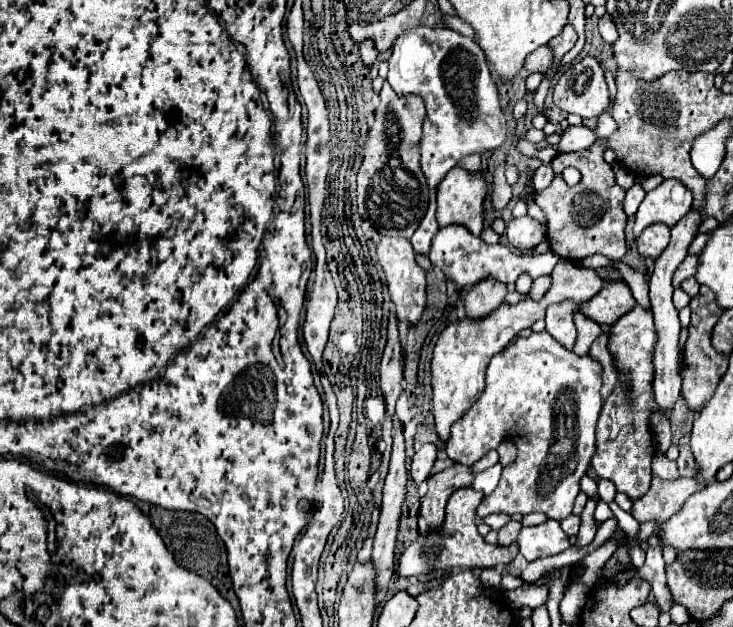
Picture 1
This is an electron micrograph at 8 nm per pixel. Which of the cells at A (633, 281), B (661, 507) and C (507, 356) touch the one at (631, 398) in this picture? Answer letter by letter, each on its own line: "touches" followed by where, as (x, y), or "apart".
A: touches (643, 306)
B: touches (647, 490)
C: touches (595, 434)

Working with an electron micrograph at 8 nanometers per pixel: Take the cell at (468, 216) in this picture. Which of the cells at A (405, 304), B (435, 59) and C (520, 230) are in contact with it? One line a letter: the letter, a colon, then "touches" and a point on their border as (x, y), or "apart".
A: apart
B: touches (435, 194)
C: apart

